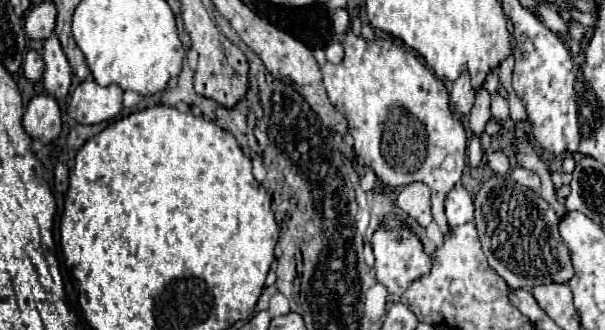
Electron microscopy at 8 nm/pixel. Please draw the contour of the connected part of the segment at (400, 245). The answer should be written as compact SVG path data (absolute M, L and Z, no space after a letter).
M396 215L386 217L380 223L380 229L374 231L374 235L372 235L372 251L374 251L374 259L376 259L374 261L376 281L382 283L394 295L402 295L410 287L412 281L422 279L426 273L430 273L432 261L430 261L430 255L424 253L422 241Z

